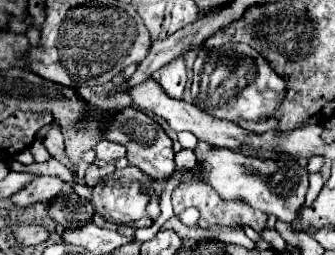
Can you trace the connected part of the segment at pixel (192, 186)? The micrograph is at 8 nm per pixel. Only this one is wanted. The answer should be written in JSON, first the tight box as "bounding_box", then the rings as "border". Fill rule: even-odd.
{"bounding_box":[172,179,266,233],"border":[[[192,179],[186,185],[178,185],[172,193],[174,215],[178,217],[184,209],[196,207],[200,211],[199,227],[244,227],[250,225],[262,233],[266,227],[266,213],[248,207],[246,203],[230,203],[218,197],[218,193],[204,181]]]}

